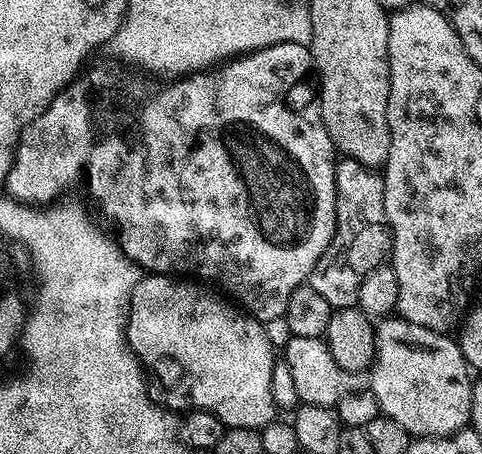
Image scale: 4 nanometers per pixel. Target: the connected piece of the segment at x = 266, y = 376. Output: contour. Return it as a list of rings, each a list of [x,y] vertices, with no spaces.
[[[144,274],[131,294],[127,314],[127,343],[153,383],[155,378],[155,383],[163,394],[162,402],[168,408],[179,413],[192,409],[208,411],[223,422],[224,428],[260,430],[265,424],[272,422],[273,413],[276,414],[277,411],[272,401],[275,349],[269,345],[263,324],[254,315],[228,301],[210,286],[194,282],[190,283],[187,277],[176,277],[174,274]]]

